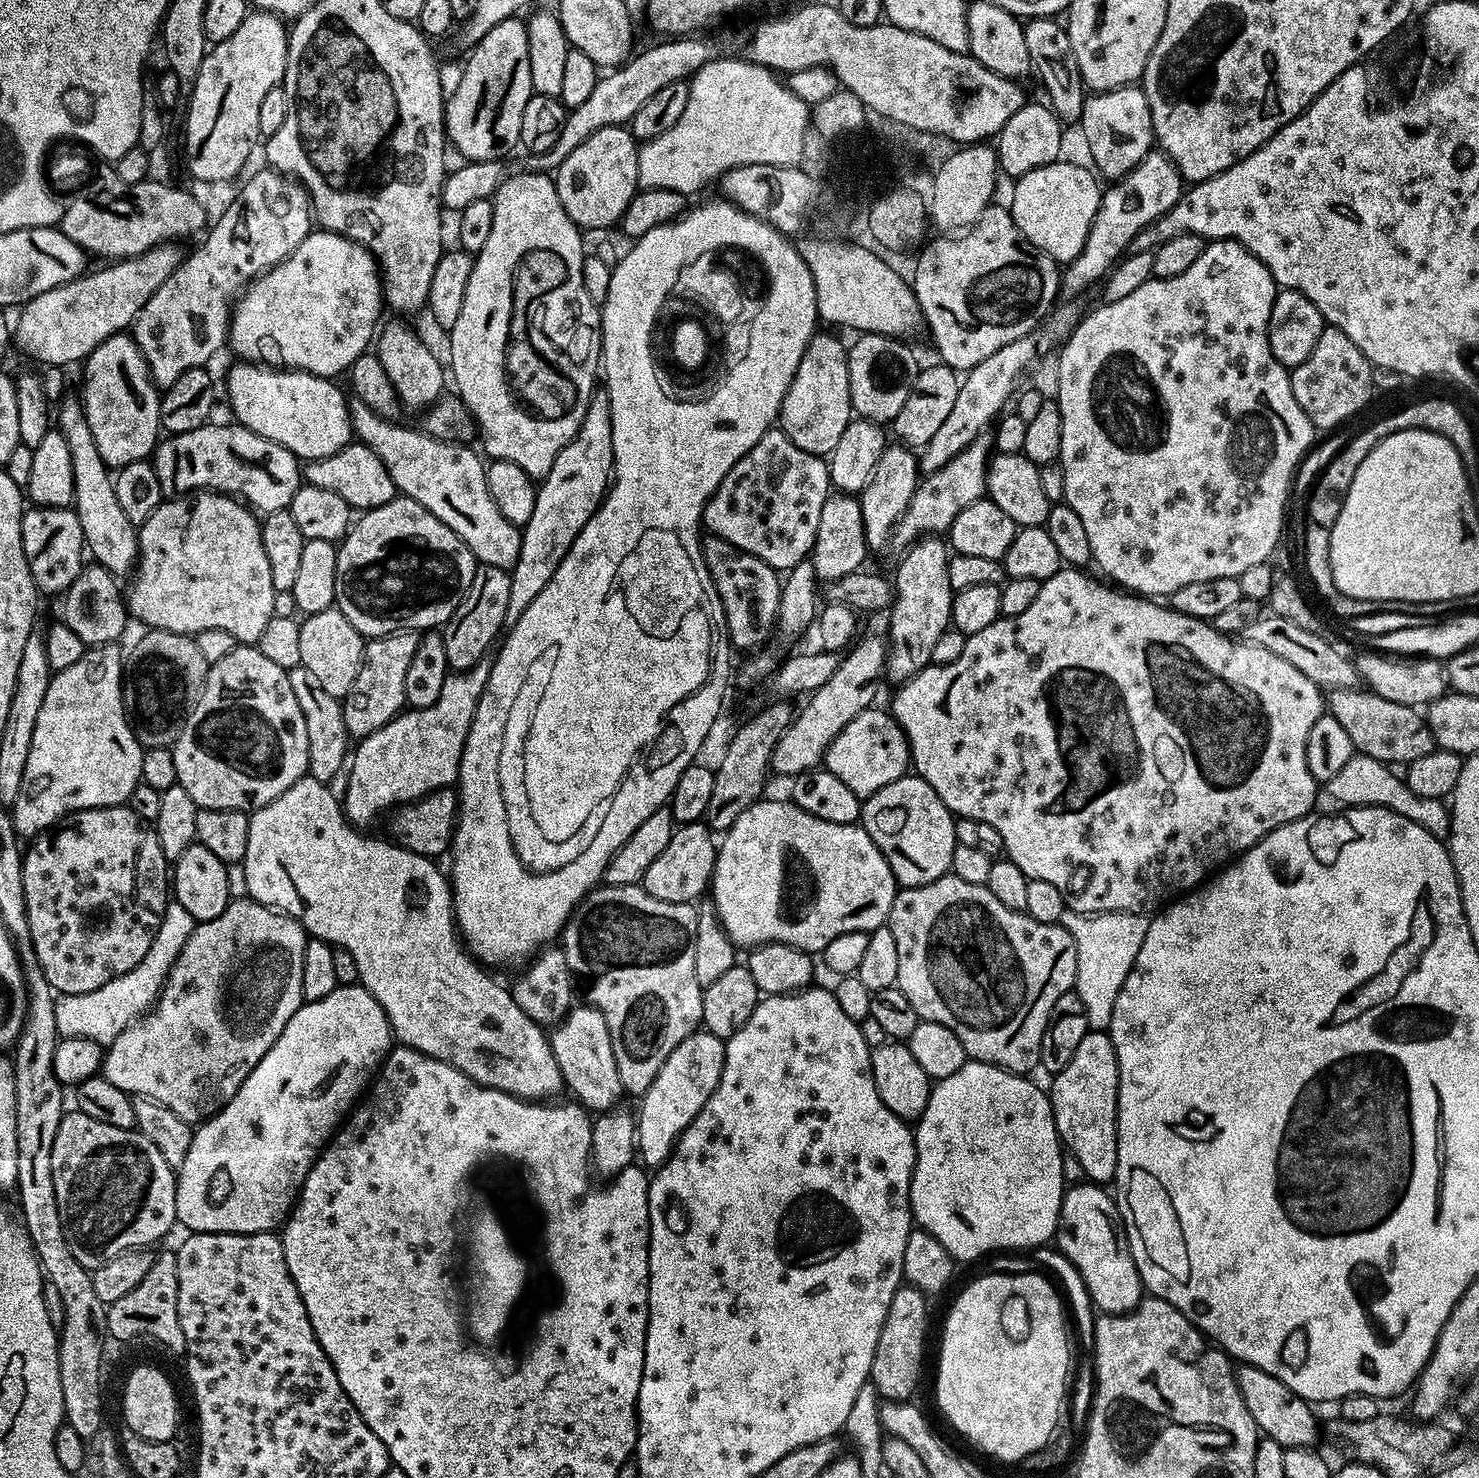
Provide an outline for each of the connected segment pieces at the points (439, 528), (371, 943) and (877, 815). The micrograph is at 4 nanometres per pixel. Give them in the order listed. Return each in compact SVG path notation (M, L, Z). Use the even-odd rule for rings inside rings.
M398 494L385 505L367 509L359 516L336 549L335 607L346 614L350 626L362 634L367 633L368 612L372 616L385 616L396 630L439 629L447 624L468 593L478 567L470 548L437 516L409 496Z
M305 774L290 790L286 790L274 802L256 809L249 815L248 821L252 827L252 836L246 842L246 854L243 858L244 869L246 870L246 886L248 896L251 899L264 904L268 908L274 908L277 912L287 912L295 920L300 921L309 937L317 940L325 940L337 948L350 950L354 962L358 962L359 983L372 995L382 1006L382 1010L388 1019L388 1025L392 1028L393 1037L403 1047L413 1048L430 1058L438 1058L466 1074L474 1082L478 1082L487 1088L497 1088L511 1096L517 1096L519 1100L535 1100L537 1102L548 1102L559 1092L565 1091L562 1070L558 1070L558 1062L554 1058L554 1050L549 1033L541 1025L532 1021L514 1002L511 991L504 988L491 976L491 971L485 970L469 953L458 935L456 918L452 906L452 886L447 875L440 873L440 868L435 859L430 856L411 852L396 842L387 844L384 840L371 840L363 836L359 827L353 826L348 817L344 814L341 801L331 792L329 785L323 780L315 780L313 776Z
M905 774L882 786L862 804L862 827L888 859L900 888L926 886L949 875L954 858L957 817L921 776Z

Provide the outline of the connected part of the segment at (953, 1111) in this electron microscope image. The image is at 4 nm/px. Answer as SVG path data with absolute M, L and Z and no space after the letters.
M966 1062L954 1074L935 1081L932 1093L926 1102L926 1110L920 1116L914 1128L916 1142L916 1165L912 1171L910 1182L910 1206L915 1227L924 1229L925 1232L934 1234L942 1246L957 1262L963 1260L976 1260L987 1252L1000 1252L1003 1248L1036 1248L1053 1239L1058 1226L1058 1218L1062 1210L1062 1198L1066 1181L1064 1181L1064 1160L1066 1152L1056 1132L1056 1123L1052 1113L1052 1102L1047 1091L1044 1092L1036 1084L1028 1081L1024 1074L1007 1072L1004 1068L995 1068L992 1064L979 1062Z

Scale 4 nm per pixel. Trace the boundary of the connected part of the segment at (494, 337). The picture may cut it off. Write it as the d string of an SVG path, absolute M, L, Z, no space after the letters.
M527 170L528 172L516 172L513 174L505 175L504 181L501 182L496 188L495 196L491 197L492 205L494 206L494 223L490 229L490 235L486 238L486 246L482 246L480 252L475 253L474 263L472 266L472 273L470 274L470 282L466 286L466 298L462 298L462 314L458 314L458 322L454 322L454 326L450 329L452 336L448 340L448 356L452 359L452 368L450 364L450 380L456 383L455 391L460 397L460 401L464 403L469 410L472 411L472 418L476 421L478 429L478 440L484 443L484 448L489 452L489 457L492 460L505 460L506 462L514 462L518 466L522 466L522 470L526 470L526 474L531 476L533 481L539 482L545 476L550 474L550 470L554 466L554 458L558 458L558 454L566 447L570 441L578 434L578 430L582 426L582 418L586 418L586 410L592 401L593 392L598 388L598 373L602 368L602 333L600 331L600 313L601 309L598 304L591 300L590 294L587 293L586 286L583 285L583 262L586 257L586 250L584 250L584 240L582 237L581 229L577 228L566 210L562 206L562 202L558 198L558 190L556 189L555 179L551 175L537 172L535 170Z

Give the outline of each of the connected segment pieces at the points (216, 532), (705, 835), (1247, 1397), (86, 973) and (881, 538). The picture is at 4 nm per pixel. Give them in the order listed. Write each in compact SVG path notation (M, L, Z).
M197 490L191 494L180 494L175 498L165 499L153 510L150 518L146 518L138 528L138 559L134 565L136 581L129 588L126 588L126 607L129 613L135 619L137 616L142 623L148 624L144 626L152 630L177 632L183 636L206 630L222 630L233 636L238 642L259 641L262 630L266 630L266 622L270 622L273 615L274 598L277 592L270 578L270 558L266 558L266 550L262 546L261 527L262 524L257 513L249 505L239 499L226 496L222 492Z
M707 823L679 825L673 831L670 843L666 850L658 854L658 858L646 870L642 881L642 887L654 898L662 902L674 902L675 904L691 904L699 901L699 896L709 891L712 882L712 871L716 865L718 851L714 833Z
M1246 1364L1236 1368L1238 1390L1246 1402L1246 1410L1254 1418L1257 1429L1267 1439L1281 1444L1285 1448L1311 1448L1317 1442L1318 1424L1312 1413L1313 1405L1294 1394L1282 1381L1266 1374L1266 1370L1258 1370L1253 1364Z
M129 806L87 808L65 816L63 820L53 824L47 832L41 832L29 844L32 845L29 848L27 845L24 852L22 882L26 890L26 914L30 922L30 938L46 982L50 982L50 986L57 993L73 996L86 994L90 990L98 990L98 986L106 986L106 982L110 982L116 976L134 970L134 966L138 966L138 962L146 958L146 950L150 950L150 942L154 942L154 934L158 934L158 926L162 926L164 911L168 909L170 903L170 862L164 857L164 851L156 837L155 827L149 826Z
M892 442L884 447L872 471L872 477L858 496L864 523L864 537L869 549L884 548L888 540L890 544L894 536L896 521L900 519L906 506L910 506L910 498L916 493L916 485L921 476L918 456L913 449L905 448L899 442Z

